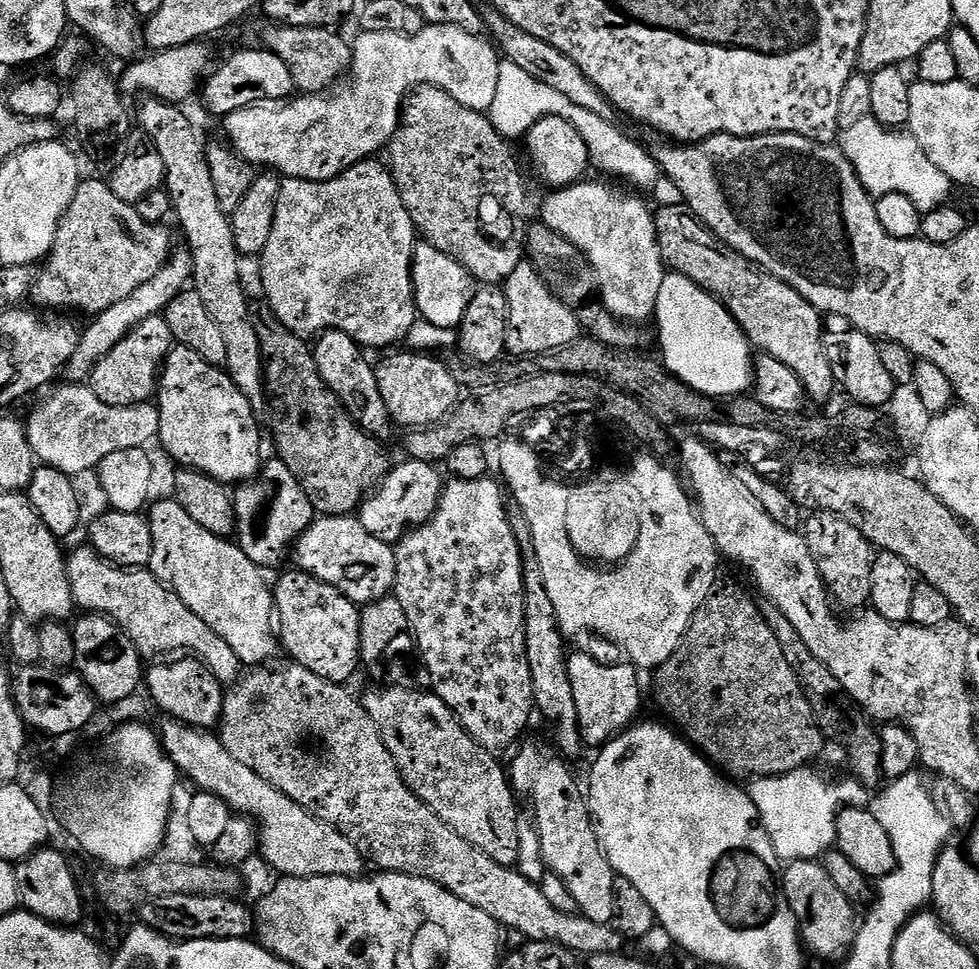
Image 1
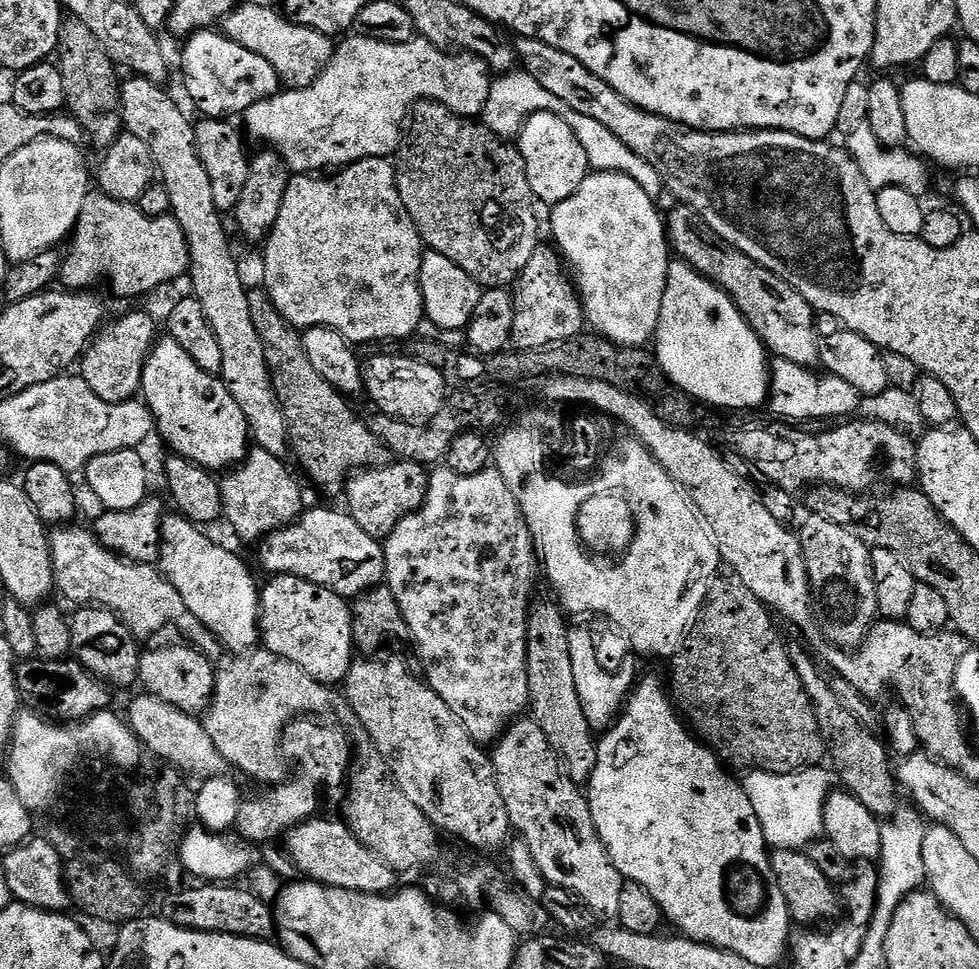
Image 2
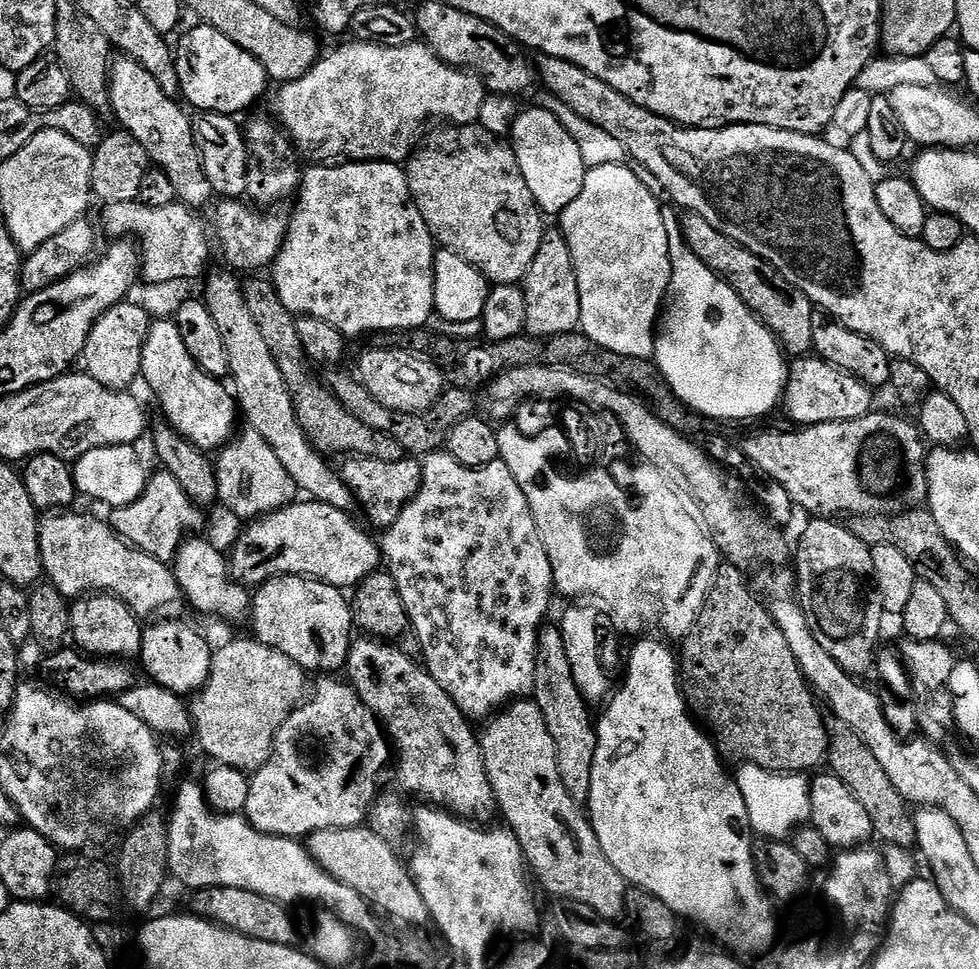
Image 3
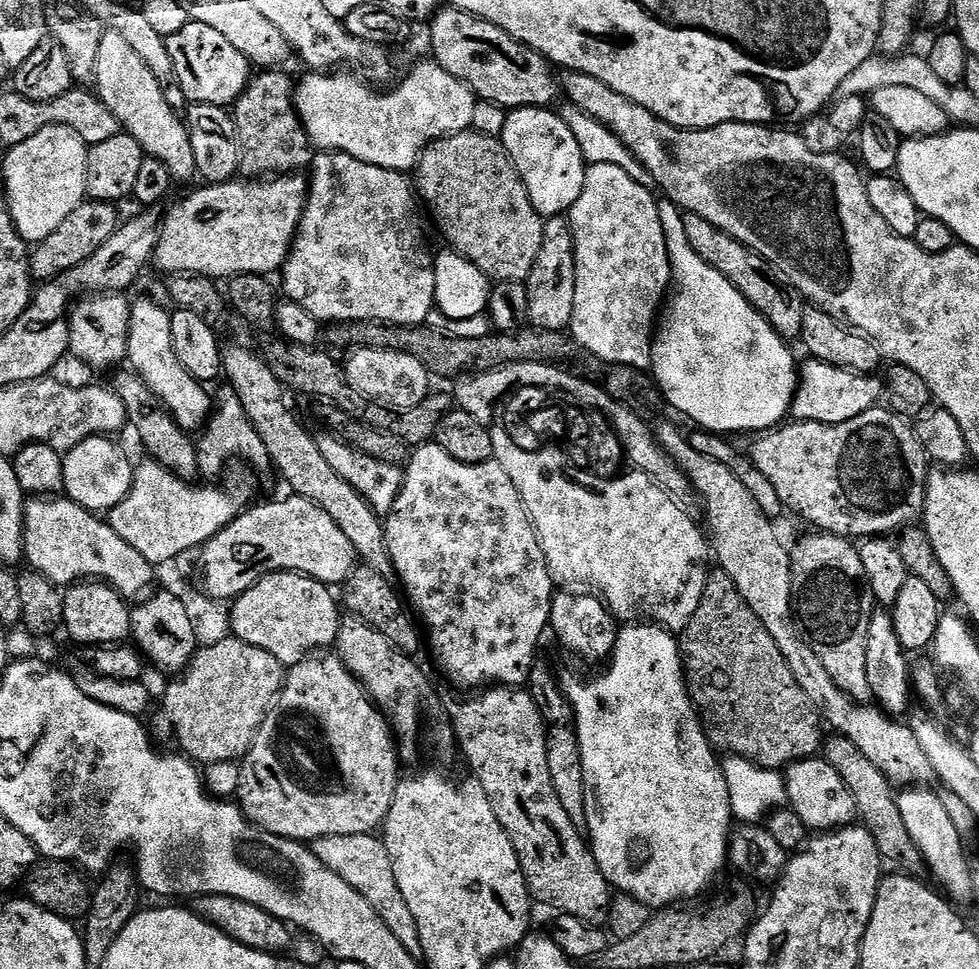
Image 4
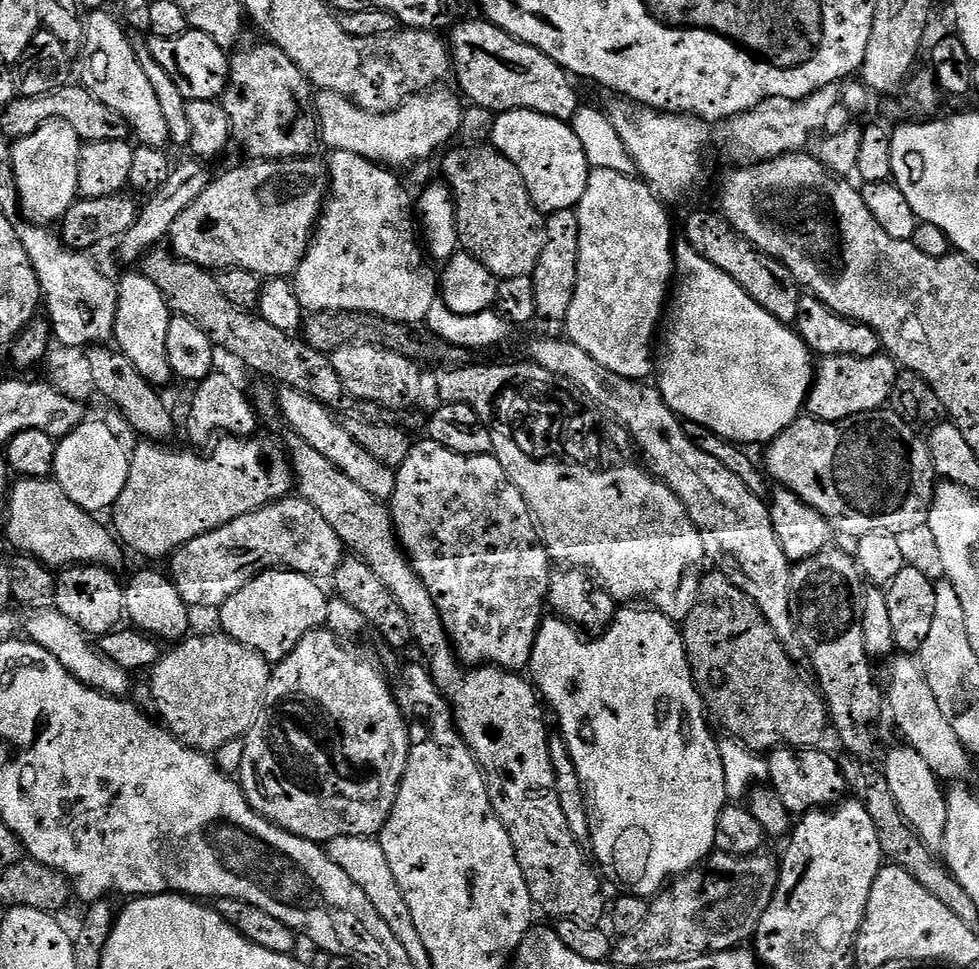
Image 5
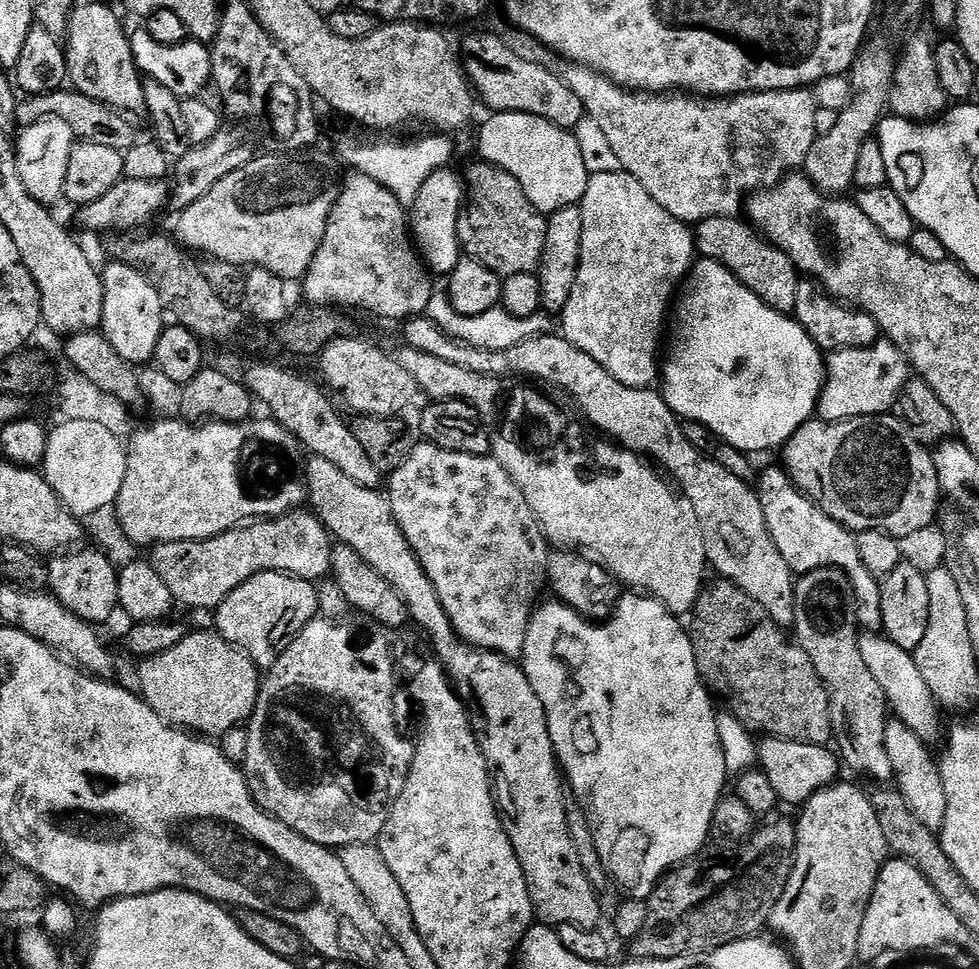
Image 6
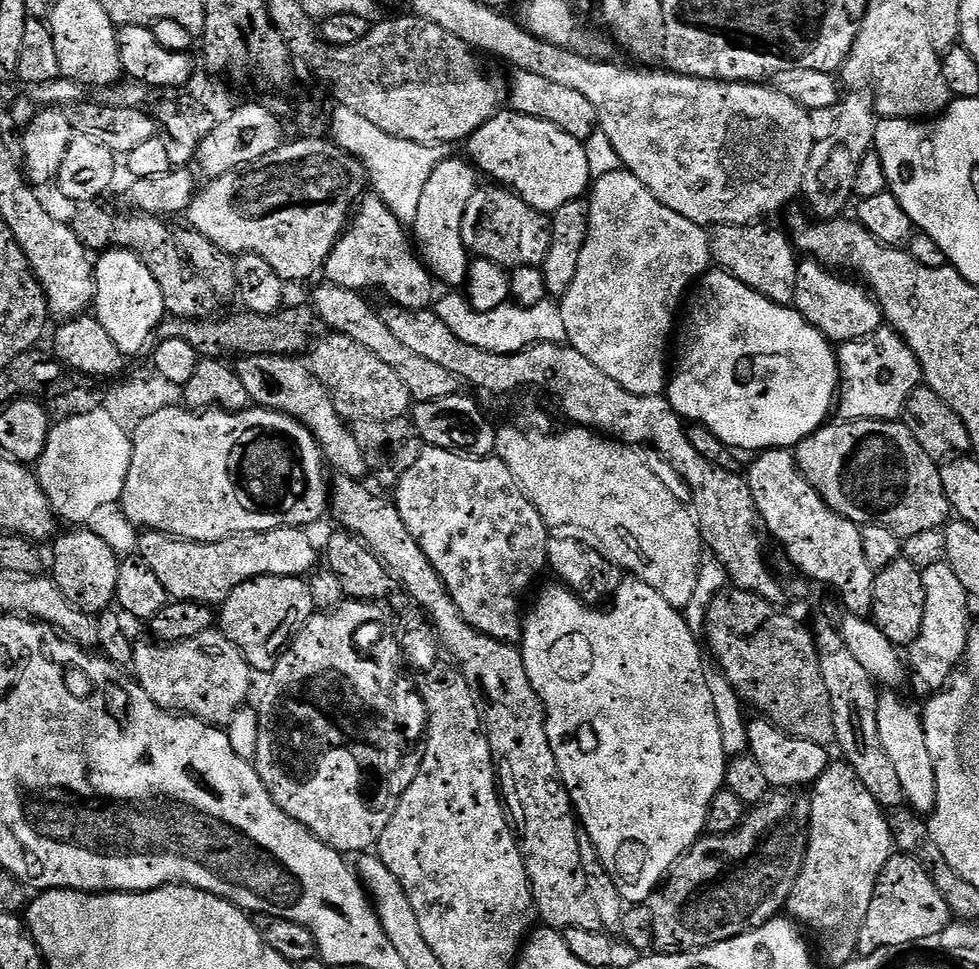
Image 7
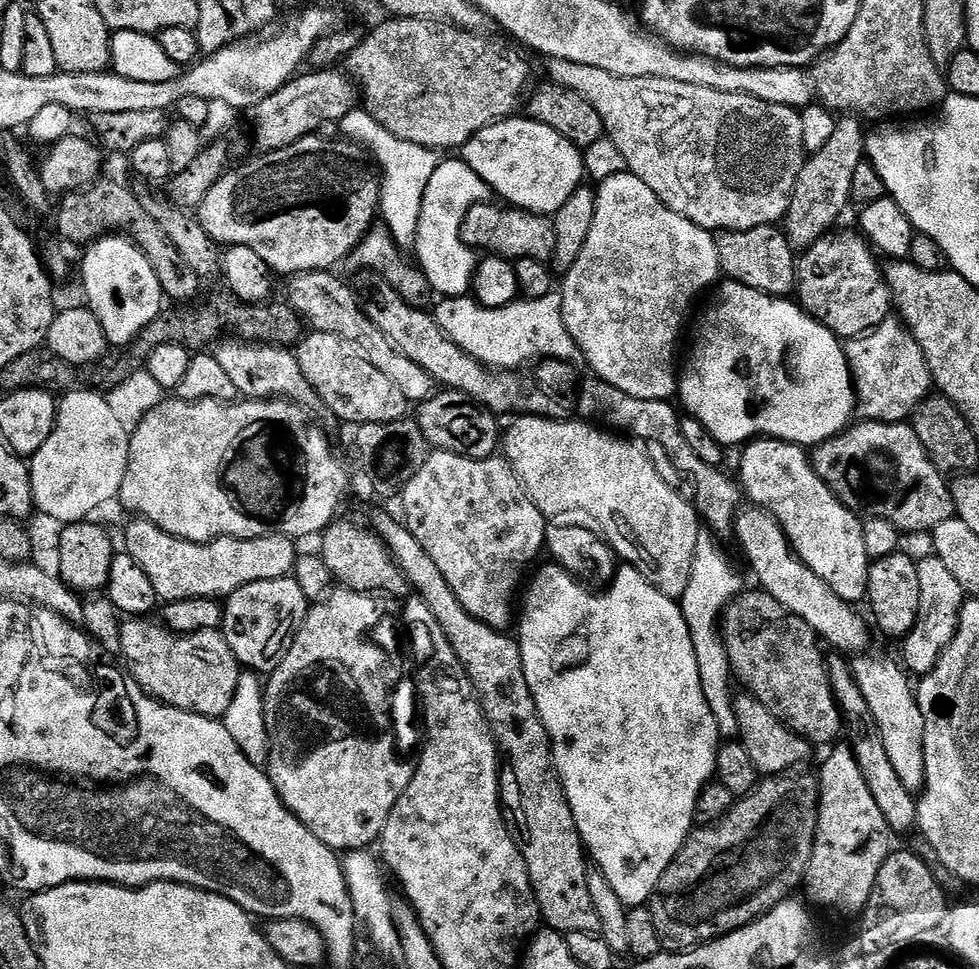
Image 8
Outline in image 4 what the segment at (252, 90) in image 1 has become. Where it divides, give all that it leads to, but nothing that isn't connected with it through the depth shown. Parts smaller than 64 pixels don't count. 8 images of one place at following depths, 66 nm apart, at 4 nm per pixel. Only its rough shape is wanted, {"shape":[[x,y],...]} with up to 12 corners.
{"shape":[[189,22],[166,51],[185,101],[228,108],[248,59]]}

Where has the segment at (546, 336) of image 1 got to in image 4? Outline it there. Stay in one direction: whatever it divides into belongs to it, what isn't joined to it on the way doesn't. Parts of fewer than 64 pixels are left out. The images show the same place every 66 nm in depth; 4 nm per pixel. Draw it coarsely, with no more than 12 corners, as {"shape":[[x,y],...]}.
{"shape":[[545,219],[526,281],[528,324],[572,327],[576,259],[572,226]]}

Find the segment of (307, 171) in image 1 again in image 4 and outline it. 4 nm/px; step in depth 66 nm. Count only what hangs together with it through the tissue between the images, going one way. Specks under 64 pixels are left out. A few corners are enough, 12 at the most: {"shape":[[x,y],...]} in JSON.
{"shape":[[440,64],[377,90],[308,74],[313,149],[408,174],[469,131],[476,95]]}

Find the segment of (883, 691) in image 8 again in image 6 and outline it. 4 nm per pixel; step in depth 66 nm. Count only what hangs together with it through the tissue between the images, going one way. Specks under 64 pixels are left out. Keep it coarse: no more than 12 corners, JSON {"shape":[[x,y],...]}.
{"shape":[[889,719],[894,784],[930,831],[946,818],[946,786],[933,749]]}

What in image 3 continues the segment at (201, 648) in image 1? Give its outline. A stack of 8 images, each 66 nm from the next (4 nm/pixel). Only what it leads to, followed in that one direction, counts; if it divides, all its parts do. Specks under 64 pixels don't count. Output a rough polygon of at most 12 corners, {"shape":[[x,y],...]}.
{"shape":[[77,510],[39,521],[64,596],[117,596],[138,618],[181,599],[165,561]]}

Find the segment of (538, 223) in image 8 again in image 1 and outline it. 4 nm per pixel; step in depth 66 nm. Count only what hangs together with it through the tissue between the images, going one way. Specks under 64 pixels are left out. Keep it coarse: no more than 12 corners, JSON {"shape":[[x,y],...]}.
{"shape":[[438,86],[386,149],[417,233],[481,285],[526,260],[528,188]]}

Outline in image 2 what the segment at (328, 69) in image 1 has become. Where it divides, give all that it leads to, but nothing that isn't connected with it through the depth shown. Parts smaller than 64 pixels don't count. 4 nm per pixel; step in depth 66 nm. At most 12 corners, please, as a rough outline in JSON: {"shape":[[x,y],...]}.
{"shape":[[241,3],[222,31],[274,66],[285,89],[310,86],[333,37],[277,9]]}

